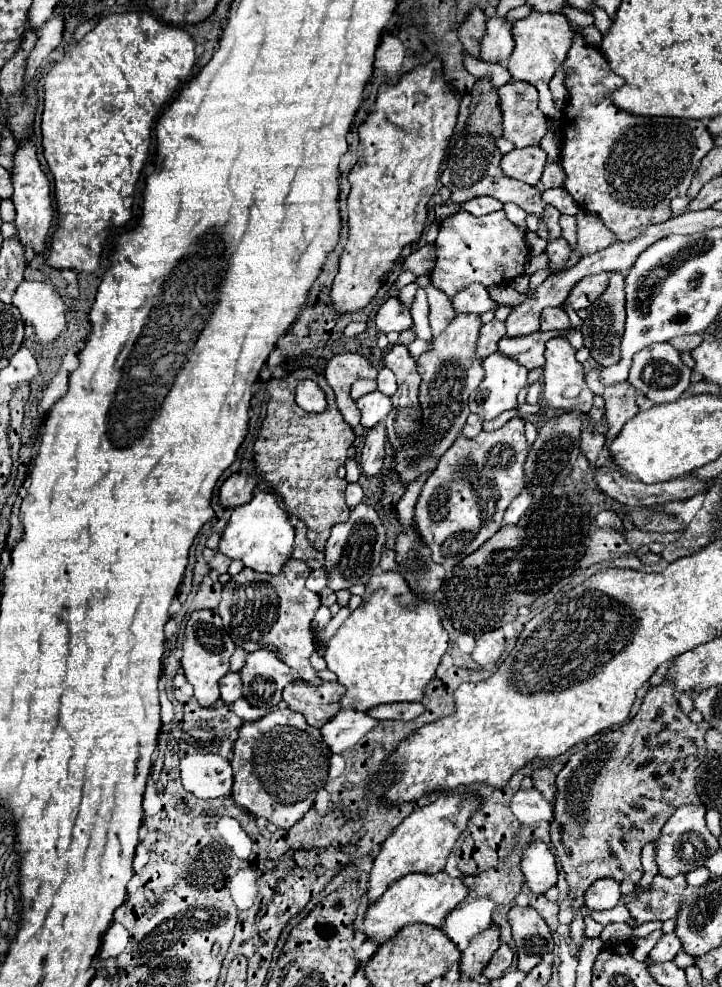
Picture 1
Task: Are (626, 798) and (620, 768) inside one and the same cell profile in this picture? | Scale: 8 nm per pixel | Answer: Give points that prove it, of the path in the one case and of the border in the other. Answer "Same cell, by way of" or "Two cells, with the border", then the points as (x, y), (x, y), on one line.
Same cell, by way of (627, 782)

